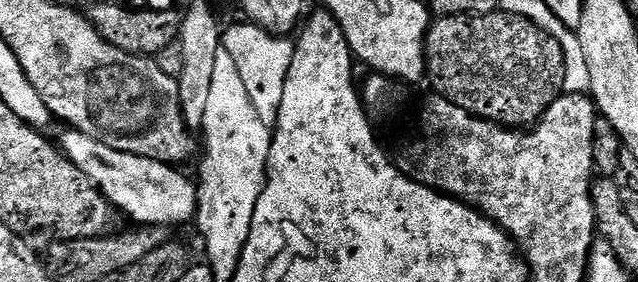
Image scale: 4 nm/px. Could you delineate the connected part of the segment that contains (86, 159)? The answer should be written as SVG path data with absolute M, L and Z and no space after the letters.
M77 131L66 132L68 133L63 135L62 141L60 140L60 148L63 154L76 167L80 167L84 171L84 175L88 175L88 179L92 179L94 186L104 194L106 200L114 206L115 210L122 212L123 209L134 220L132 222L135 226L164 225L176 227L176 225L184 224L185 221L193 222L195 220L198 211L198 187L193 180L190 182L178 170L181 168L165 161L153 161L140 155L116 151L84 133Z

